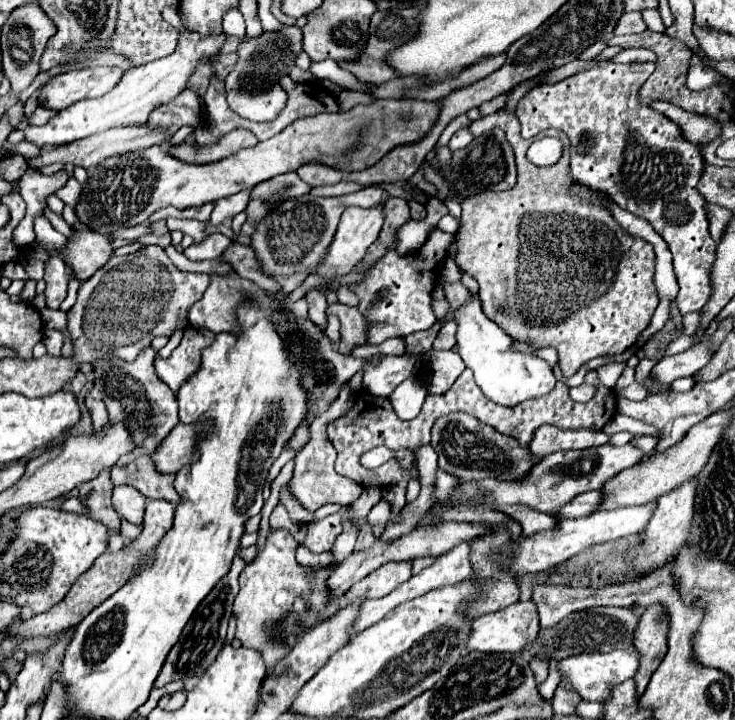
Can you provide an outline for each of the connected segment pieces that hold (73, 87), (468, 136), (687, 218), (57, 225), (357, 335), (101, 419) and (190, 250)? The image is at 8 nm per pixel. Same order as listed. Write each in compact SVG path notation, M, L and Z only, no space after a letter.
M86 67L86 69L72 69L48 79L38 95L38 103L46 109L62 111L64 107L88 99L100 97L120 81L122 71L116 67Z
M460 129L460 131L456 131L456 133L452 135L452 139L450 139L448 147L450 147L450 151L456 151L456 149L466 147L472 139L474 139L474 135L472 135L468 129Z
M600 63L590 71L572 75L556 85L536 85L520 99L518 119L522 123L522 135L526 137L538 135L540 131L546 131L550 127L564 131L572 143L572 177L580 185L604 193L622 209L644 217L654 227L654 231L668 243L668 249L674 255L674 275L680 285L676 307L682 315L686 315L690 311L702 309L706 299L710 299L710 267L716 257L716 243L714 239L710 239L708 231L706 199L696 189L704 167L704 159L698 151L698 145L692 145L682 139L676 123L672 123L658 111L652 111L650 107L642 107L642 103L638 101L640 85L653 72L652 63Z
M48 206L45 207L43 214L49 220L51 225L58 232L65 235L67 238L71 237L72 235L74 235L74 233L76 233L76 230L70 228L70 226L64 221L62 216L52 212Z
M336 303L336 305L330 305L328 311L338 315L338 319L340 319L340 337L342 339L340 339L338 351L342 355L350 355L354 347L366 345L366 331L368 331L370 323L364 321L364 317L358 309Z
M90 393L84 397L84 403L92 415L92 427L98 431L100 427L104 427L104 423L108 423L108 413L106 413L106 405L104 401L96 401Z
M215 233L201 243L186 248L183 254L192 261L212 260L220 257L230 243L231 240L228 237Z

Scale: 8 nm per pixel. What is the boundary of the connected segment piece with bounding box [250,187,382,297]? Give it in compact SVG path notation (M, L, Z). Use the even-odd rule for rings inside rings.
M376 187L362 189L358 193L342 195L342 197L312 197L302 195L296 199L286 199L276 209L272 209L260 223L256 223L256 231L252 233L250 247L256 253L256 259L262 267L262 273L280 283L280 291L284 297L298 289L304 279L316 271L318 263L326 257L328 247L334 239L340 215L346 207L376 207L382 201L382 191Z

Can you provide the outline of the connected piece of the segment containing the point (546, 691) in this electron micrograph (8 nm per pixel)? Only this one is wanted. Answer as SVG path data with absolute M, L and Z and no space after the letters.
M548 673L548 679L540 685L540 693L544 695L544 699L548 699L548 701L552 701L552 697L554 697L554 691L556 691L556 687L558 687L558 683L556 683L556 675L552 675L552 673Z

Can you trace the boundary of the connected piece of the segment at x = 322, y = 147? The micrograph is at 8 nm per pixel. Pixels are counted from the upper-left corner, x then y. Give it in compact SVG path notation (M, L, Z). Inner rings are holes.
M380 99L370 105L356 105L350 111L318 113L312 117L296 119L276 137L256 143L254 147L240 149L228 159L208 165L186 165L178 159L172 159L160 145L126 155L116 155L88 169L88 181L82 183L82 193L74 213L78 221L92 231L112 235L122 227L144 223L154 211L168 205L176 209L188 209L200 207L204 203L214 203L242 189L268 181L280 173L296 171L300 163L320 161L344 173L368 169L392 149L424 139L430 133L432 125L438 121L438 115L440 101ZM364 125L368 127L368 131L360 135L360 127Z

